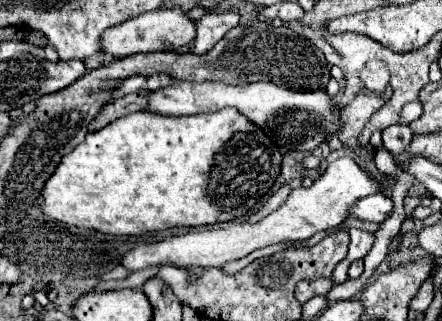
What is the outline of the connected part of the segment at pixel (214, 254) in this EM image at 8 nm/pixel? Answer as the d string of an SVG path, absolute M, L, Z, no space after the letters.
M338 158L328 164L326 172L310 186L296 188L288 200L274 212L270 212L264 220L251 224L248 222L229 221L214 229L194 228L184 236L170 236L162 242L138 244L134 250L128 250L120 260L128 270L144 270L150 266L176 266L176 268L192 268L192 266L224 266L228 262L246 258L250 252L286 240L308 240L320 230L330 230L340 226L346 220L346 210L360 196L376 194L384 186L372 180L352 158Z

